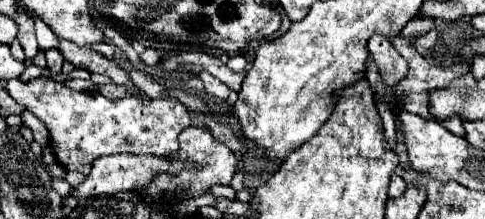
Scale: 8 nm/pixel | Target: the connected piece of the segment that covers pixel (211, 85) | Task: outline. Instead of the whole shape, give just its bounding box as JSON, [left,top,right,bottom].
[200,73,232,101]

